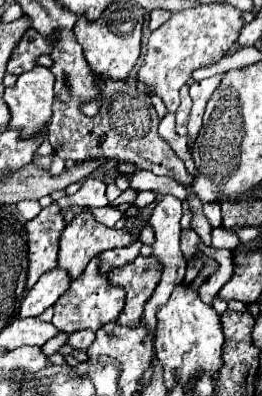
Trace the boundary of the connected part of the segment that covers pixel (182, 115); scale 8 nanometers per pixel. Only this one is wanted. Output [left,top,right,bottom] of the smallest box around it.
[176,85,192,135]

